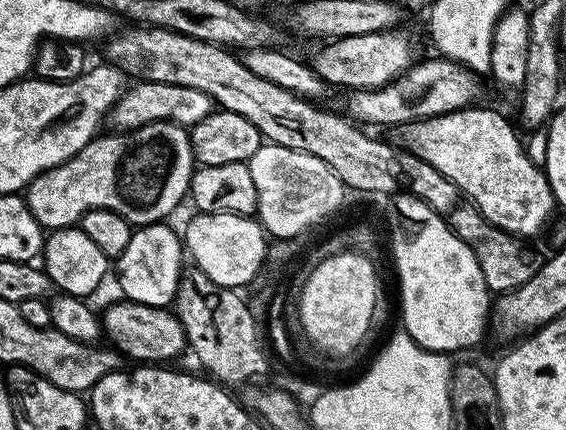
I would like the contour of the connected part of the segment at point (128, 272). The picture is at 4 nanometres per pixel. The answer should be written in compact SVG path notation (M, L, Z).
M159 223L157 225L143 225L135 228L128 239L128 247L116 259L118 265L118 285L122 288L121 296L128 301L144 303L155 307L166 307L173 302L178 295L178 286L184 272L184 241L170 223Z

